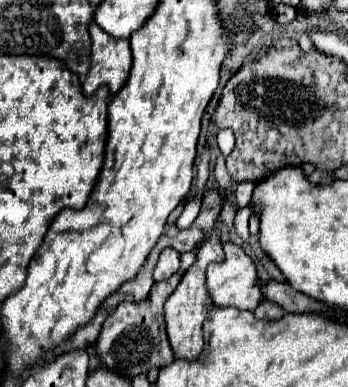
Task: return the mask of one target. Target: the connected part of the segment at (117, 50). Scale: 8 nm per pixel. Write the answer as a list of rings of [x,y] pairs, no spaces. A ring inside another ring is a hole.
[[[95,22],[89,26],[91,36],[91,68],[83,82],[83,92],[91,96],[99,86],[109,86],[115,94],[123,88],[131,70],[131,50],[129,40],[111,38]]]

